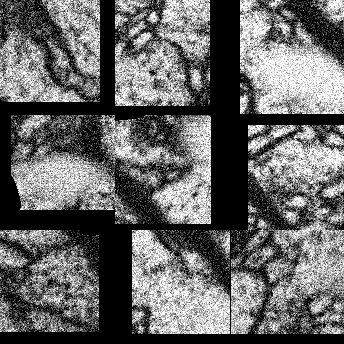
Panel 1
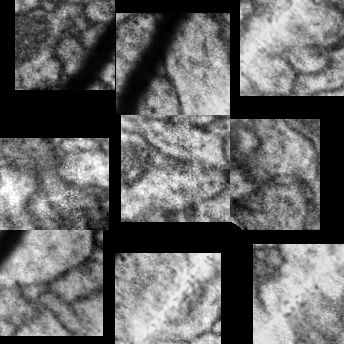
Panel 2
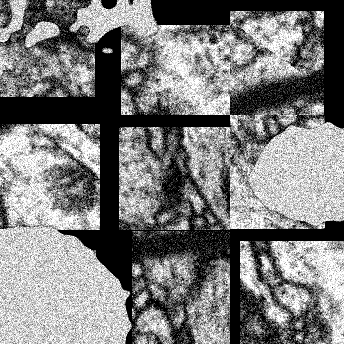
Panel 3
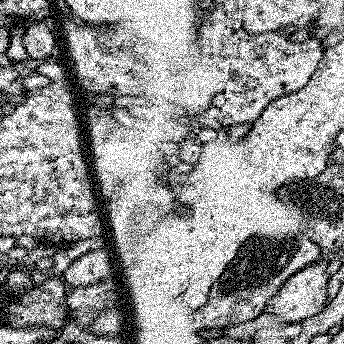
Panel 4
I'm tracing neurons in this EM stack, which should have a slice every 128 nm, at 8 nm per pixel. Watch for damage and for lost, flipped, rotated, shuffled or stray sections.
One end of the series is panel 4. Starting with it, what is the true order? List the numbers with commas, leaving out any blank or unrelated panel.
4, 1, 3, 2

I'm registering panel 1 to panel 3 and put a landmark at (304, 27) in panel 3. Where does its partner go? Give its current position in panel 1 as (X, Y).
(258, 298)

